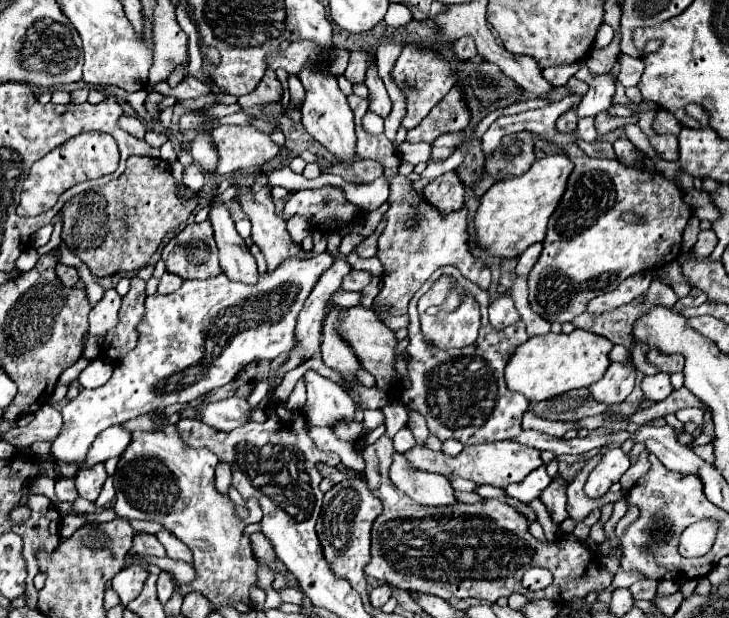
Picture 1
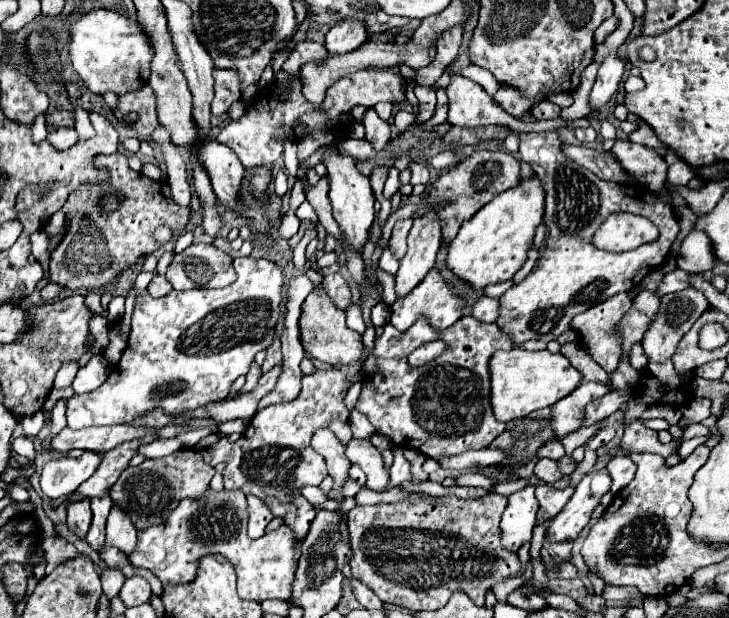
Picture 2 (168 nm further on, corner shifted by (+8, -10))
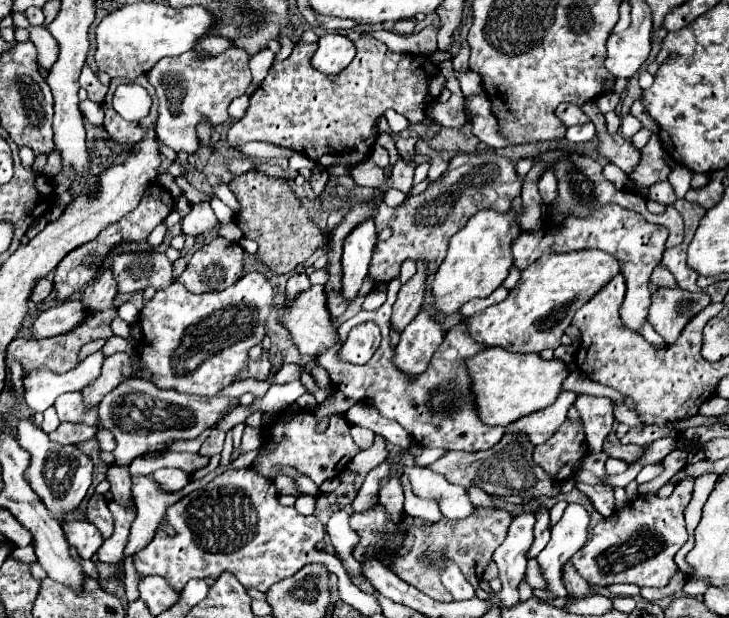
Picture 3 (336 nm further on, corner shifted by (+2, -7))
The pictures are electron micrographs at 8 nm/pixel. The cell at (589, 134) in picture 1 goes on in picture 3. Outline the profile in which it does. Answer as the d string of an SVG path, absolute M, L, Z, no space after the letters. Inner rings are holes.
M591 122L581 124L581 126L568 127L567 134L565 134L565 138L573 144L589 142L593 136L595 136L595 126Z

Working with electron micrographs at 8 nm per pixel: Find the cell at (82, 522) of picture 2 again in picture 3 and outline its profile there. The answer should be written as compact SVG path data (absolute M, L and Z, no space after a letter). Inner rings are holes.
M63 522L65 540L69 546L73 546L79 554L79 558L89 560L97 548L103 544L103 538L99 530L91 522Z

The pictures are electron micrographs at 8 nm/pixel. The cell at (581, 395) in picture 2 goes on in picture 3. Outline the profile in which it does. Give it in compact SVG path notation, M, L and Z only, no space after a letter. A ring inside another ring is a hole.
M561 392L561 396L557 396L557 400L543 410L537 410L509 426L505 426L505 432L513 432L513 434L525 434L529 438L529 442L533 442L533 446L543 444L567 418L567 410L569 406L575 402L577 394L573 392Z

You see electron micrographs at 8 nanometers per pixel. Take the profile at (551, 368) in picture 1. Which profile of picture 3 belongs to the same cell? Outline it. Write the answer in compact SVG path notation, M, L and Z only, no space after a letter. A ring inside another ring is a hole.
M487 348L479 352L477 356L471 356L465 366L469 368L469 376L473 380L473 400L477 400L477 412L481 416L483 424L489 426L505 426L511 424L531 412L537 412L541 408L547 408L555 402L555 398L561 392L561 382L569 376L569 368L561 360L541 360L539 354L513 354L503 348Z

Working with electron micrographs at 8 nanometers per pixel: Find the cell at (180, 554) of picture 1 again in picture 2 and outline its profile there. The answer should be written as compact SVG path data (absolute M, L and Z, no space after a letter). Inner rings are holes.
M209 491L207 499L183 499L179 507L169 515L169 519L161 525L149 527L139 533L139 547L131 553L129 561L135 567L145 567L153 571L161 583L187 583L195 577L197 569L197 559L209 553L221 553L223 557L231 559L231 563L237 569L239 577L239 595L245 599L255 599L255 601L265 601L265 599L279 599L279 601L291 601L291 583L295 579L295 559L299 559L301 549L293 541L293 531L285 525L279 529L265 533L261 539L249 539L247 537L247 501L241 491L225 491L225 493L215 493ZM239 517L245 519L245 523L227 523L227 521L237 521Z

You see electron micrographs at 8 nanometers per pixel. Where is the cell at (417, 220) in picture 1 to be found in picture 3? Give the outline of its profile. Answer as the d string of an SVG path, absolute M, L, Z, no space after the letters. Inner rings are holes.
M421 310L401 332L401 340L395 346L393 354L393 364L397 364L397 368L401 368L401 372L405 372L407 376L419 376L427 368L441 340L441 324L437 324L437 320L429 316L429 312Z

